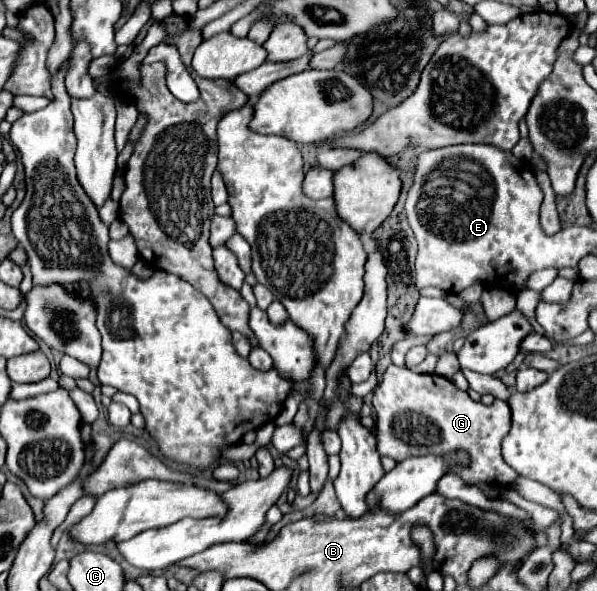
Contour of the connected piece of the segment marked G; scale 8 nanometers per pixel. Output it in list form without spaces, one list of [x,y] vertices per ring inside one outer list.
[[[390,365],[386,373],[382,375],[380,385],[374,389],[372,405],[376,411],[376,439],[378,439],[378,451],[380,455],[388,455],[394,461],[404,461],[412,455],[440,455],[450,449],[466,449],[472,457],[470,467],[456,467],[454,473],[458,473],[466,483],[474,485],[476,481],[486,481],[494,485],[510,485],[518,473],[510,469],[510,465],[504,463],[502,453],[500,453],[500,443],[504,435],[510,431],[510,407],[506,401],[496,399],[492,405],[476,403],[468,397],[466,391],[460,391],[450,379],[442,375],[418,375],[412,373],[410,369]]]

